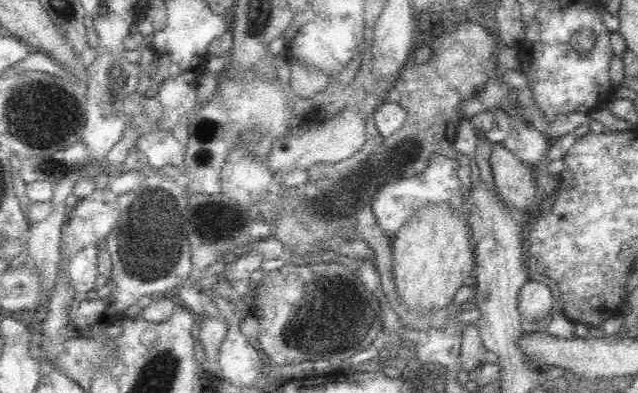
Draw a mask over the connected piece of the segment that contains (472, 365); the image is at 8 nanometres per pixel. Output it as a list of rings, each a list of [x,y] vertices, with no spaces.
[[[474,326],[462,330],[460,369],[472,374],[481,364],[497,364],[496,356],[484,347],[480,332]]]

